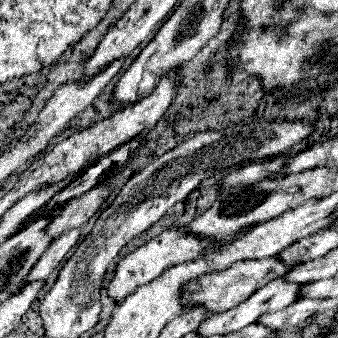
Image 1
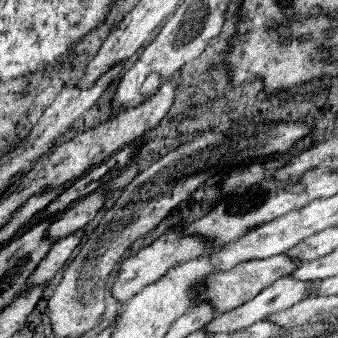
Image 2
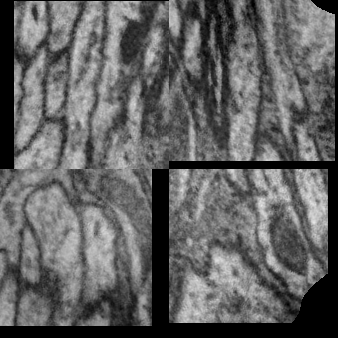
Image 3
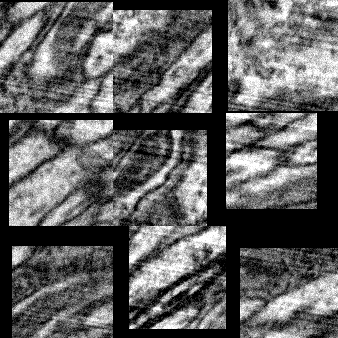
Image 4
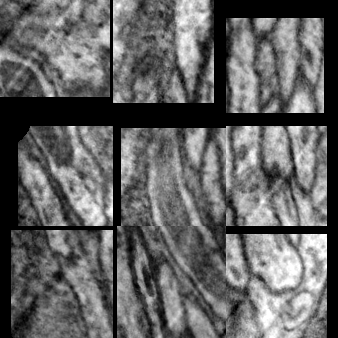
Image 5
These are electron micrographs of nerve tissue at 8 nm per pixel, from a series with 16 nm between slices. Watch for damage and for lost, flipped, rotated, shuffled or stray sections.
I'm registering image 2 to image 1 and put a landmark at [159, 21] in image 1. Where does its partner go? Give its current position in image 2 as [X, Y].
[162, 20]

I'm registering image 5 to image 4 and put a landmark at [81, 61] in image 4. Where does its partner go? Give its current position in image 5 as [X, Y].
[227, 287]

